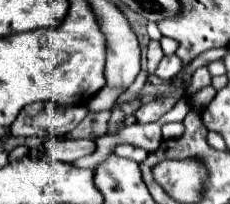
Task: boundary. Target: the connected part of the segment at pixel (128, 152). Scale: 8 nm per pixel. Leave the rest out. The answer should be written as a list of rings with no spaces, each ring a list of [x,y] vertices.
[[[117,145],[117,151],[115,153],[119,157],[123,157],[123,159],[131,159],[135,163],[141,163],[147,157],[147,151],[139,149],[139,147],[133,147],[133,145]]]

